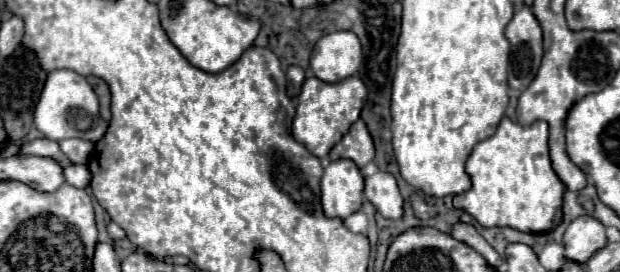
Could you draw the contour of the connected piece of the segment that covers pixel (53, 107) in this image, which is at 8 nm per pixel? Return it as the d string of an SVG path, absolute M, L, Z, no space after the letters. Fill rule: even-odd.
M53 70L47 76L45 88L41 92L39 104L35 108L35 126L51 140L83 138L89 142L99 142L107 132L107 122L99 114L99 98L91 84L73 70Z

